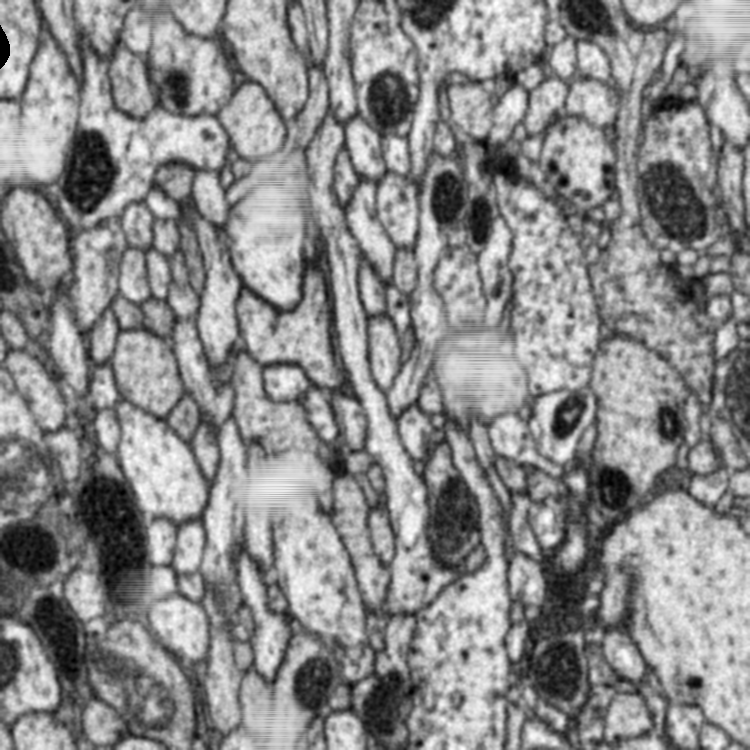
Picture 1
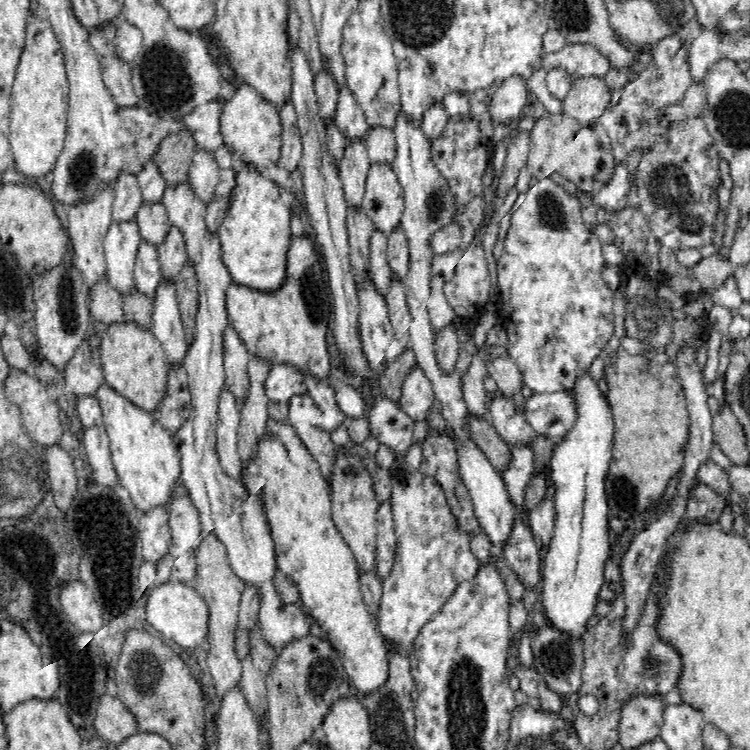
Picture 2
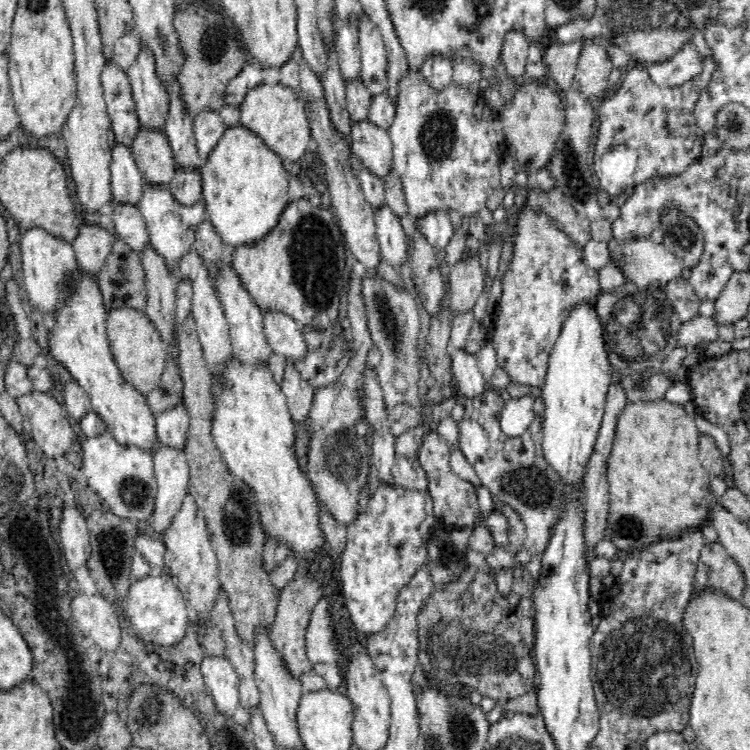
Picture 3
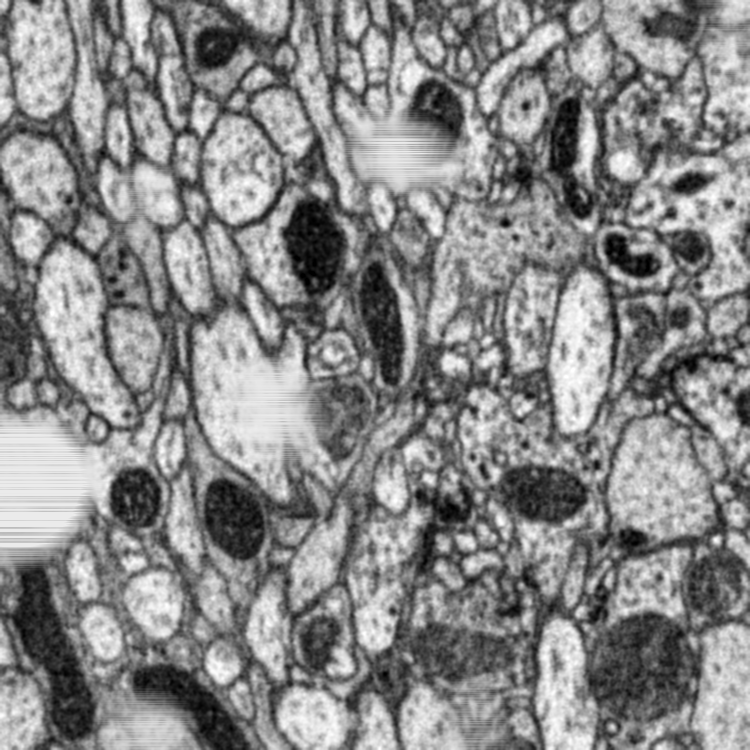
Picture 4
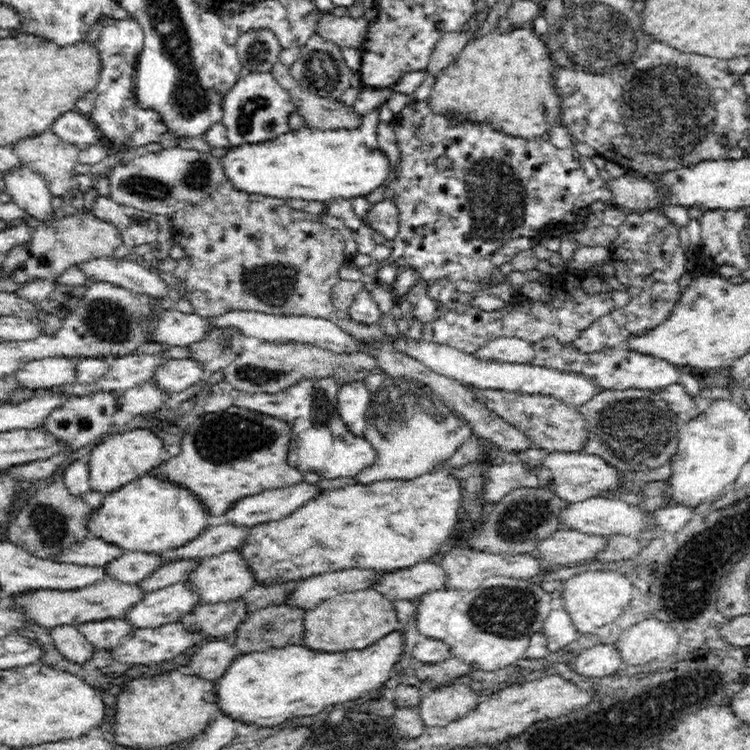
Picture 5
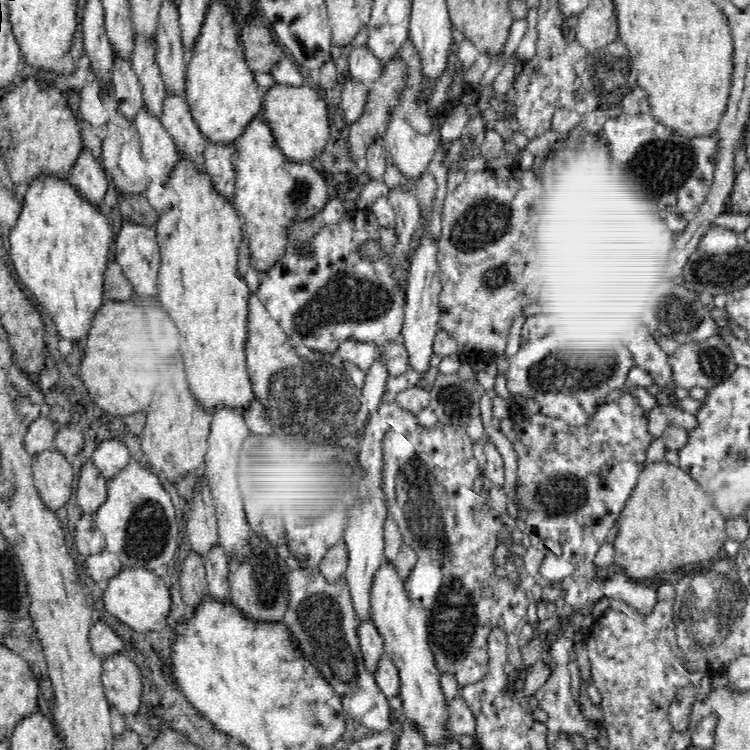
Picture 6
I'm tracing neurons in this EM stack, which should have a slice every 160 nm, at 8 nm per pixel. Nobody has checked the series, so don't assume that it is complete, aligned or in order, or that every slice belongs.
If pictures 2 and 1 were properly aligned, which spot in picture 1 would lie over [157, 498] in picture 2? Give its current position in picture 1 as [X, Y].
[163, 492]

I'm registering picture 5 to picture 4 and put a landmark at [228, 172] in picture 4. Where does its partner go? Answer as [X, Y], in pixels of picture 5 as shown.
[172, 522]

